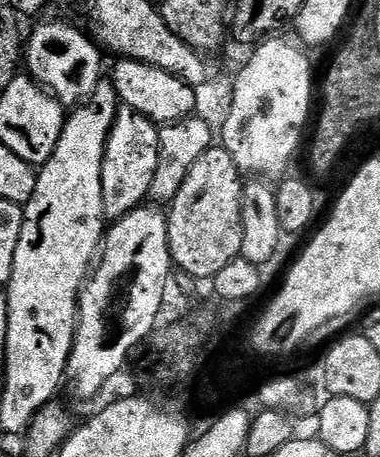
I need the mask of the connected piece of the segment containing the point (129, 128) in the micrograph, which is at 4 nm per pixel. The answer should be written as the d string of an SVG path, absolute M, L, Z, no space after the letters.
M123 106L115 116L103 159L103 210L112 221L121 219L150 197L159 161L159 128L140 112Z

